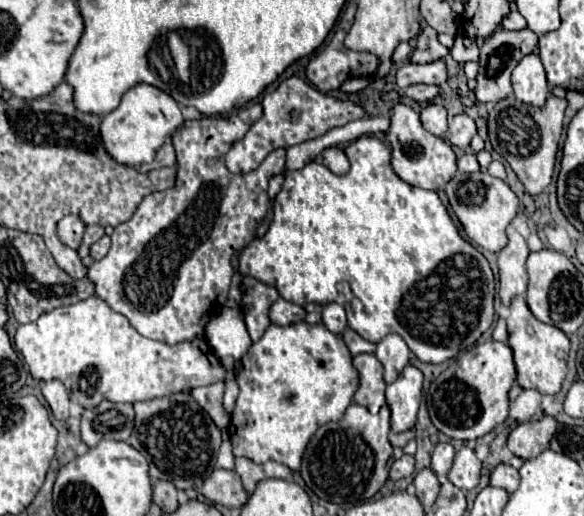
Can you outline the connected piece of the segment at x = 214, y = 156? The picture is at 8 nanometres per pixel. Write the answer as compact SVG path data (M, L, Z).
M255 102L249 108L241 108L229 116L203 116L201 120L189 120L173 134L173 146L177 150L177 182L171 190L145 196L137 212L129 222L115 228L111 236L109 252L89 268L89 278L95 284L97 296L105 300L115 312L127 316L131 326L153 340L167 344L191 342L203 334L205 324L211 320L211 310L221 310L227 300L231 284L231 256L245 248L255 238L255 228L269 214L271 202L267 196L267 182L273 174L285 170L285 158L277 158L277 164L263 166L255 174L233 174L225 168L223 156L229 146L239 140L261 116L261 104Z

